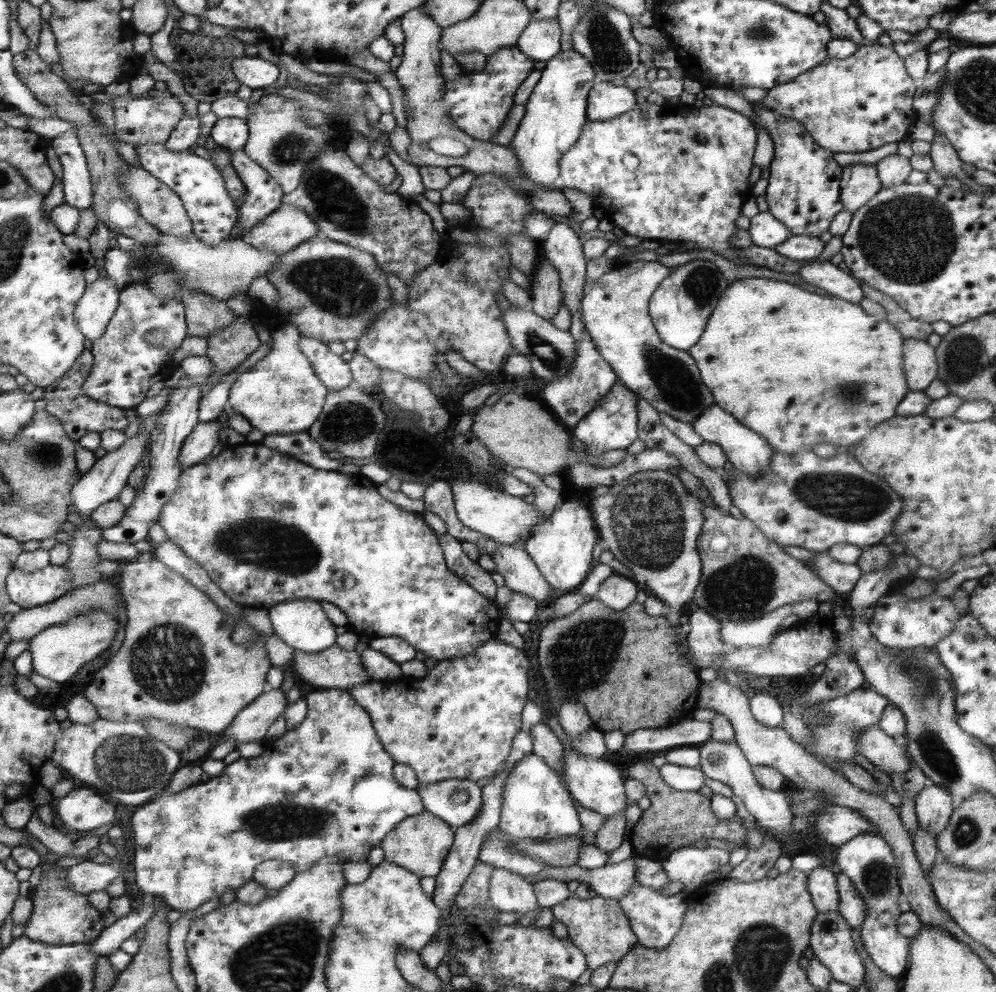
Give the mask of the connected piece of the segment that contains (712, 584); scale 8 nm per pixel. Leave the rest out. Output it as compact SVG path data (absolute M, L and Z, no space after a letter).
M703 507L702 532L698 536L701 554L701 582L691 600L717 620L740 623L756 619L778 606L811 599L818 605L834 602L836 593L823 584L804 562L787 555L748 518L738 520L716 509Z

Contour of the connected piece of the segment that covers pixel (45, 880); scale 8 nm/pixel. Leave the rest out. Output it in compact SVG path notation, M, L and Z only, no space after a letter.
M58 865L43 872L39 885L35 887L33 896L34 911L31 918L24 925L23 934L30 940L61 946L67 944L81 944L94 941L105 929L103 913L95 908L87 895L75 893L69 889L66 870Z

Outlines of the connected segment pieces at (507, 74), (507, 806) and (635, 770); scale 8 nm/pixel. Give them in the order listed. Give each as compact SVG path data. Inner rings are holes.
M510 46L487 56L481 71L466 72L459 80L446 81L443 98L454 125L476 139L490 141L513 106L515 89L533 71L533 62L516 46Z
M532 754L517 761L503 785L501 811L497 829L511 837L552 841L580 833L582 824L570 794L554 770L539 756Z
M636 763L628 768L629 777L643 784L645 796L650 805L643 811L637 823L632 827L628 841L632 852L658 863L663 863L667 855L679 848L693 846L695 840L717 838L725 842L742 843L747 834L741 824L725 824L711 813L710 800L696 792L679 792L669 788L659 776L658 769L651 763Z

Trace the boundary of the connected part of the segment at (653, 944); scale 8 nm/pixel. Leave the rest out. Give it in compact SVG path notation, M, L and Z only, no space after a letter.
M637 881L631 884L628 892L618 900L622 911L630 920L631 928L638 939L638 944L649 950L661 950L665 948L682 925L683 915L686 909L683 892L673 894L672 896L662 896L657 891L647 887L641 887Z

